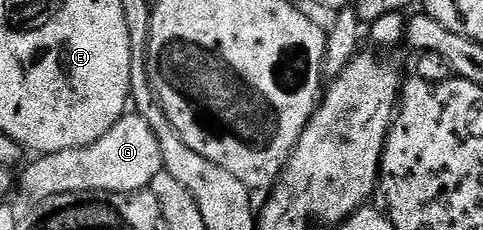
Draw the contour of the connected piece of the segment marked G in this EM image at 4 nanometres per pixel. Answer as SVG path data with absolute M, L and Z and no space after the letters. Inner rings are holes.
M126 113L98 141L78 149L62 149L49 155L40 153L21 175L18 175L18 191L31 201L43 201L50 197L58 197L62 193L90 193L105 191L106 193L130 193L151 188L154 177L163 171L162 151L158 149L158 137L154 137L154 129L146 125L142 116Z

